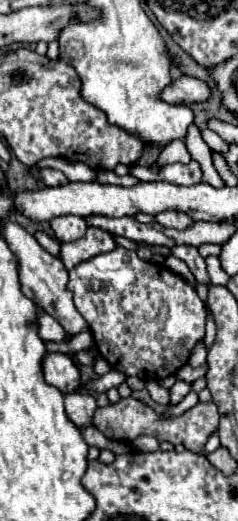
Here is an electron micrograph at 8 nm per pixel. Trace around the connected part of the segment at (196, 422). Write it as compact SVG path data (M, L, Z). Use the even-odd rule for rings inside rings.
M122 398L118 404L110 404L106 408L98 408L92 424L96 428L100 428L110 440L118 440L118 442L132 442L136 436L140 434L148 434L162 440L168 440L172 444L184 444L190 452L202 452L206 438L218 428L218 410L216 404L202 404L198 402L194 408L186 410L182 416L176 418L166 418L166 416L158 416L150 406L142 404L140 400L134 398Z

